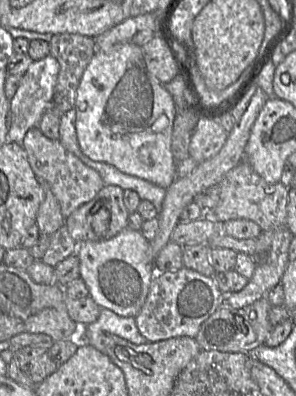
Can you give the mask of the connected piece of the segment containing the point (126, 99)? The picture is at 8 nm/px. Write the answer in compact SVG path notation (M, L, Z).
M125 43L97 51L86 67L76 93L76 134L81 151L93 161L115 166L125 174L167 189L176 179L171 144L177 108L170 93L147 67L142 46Z

